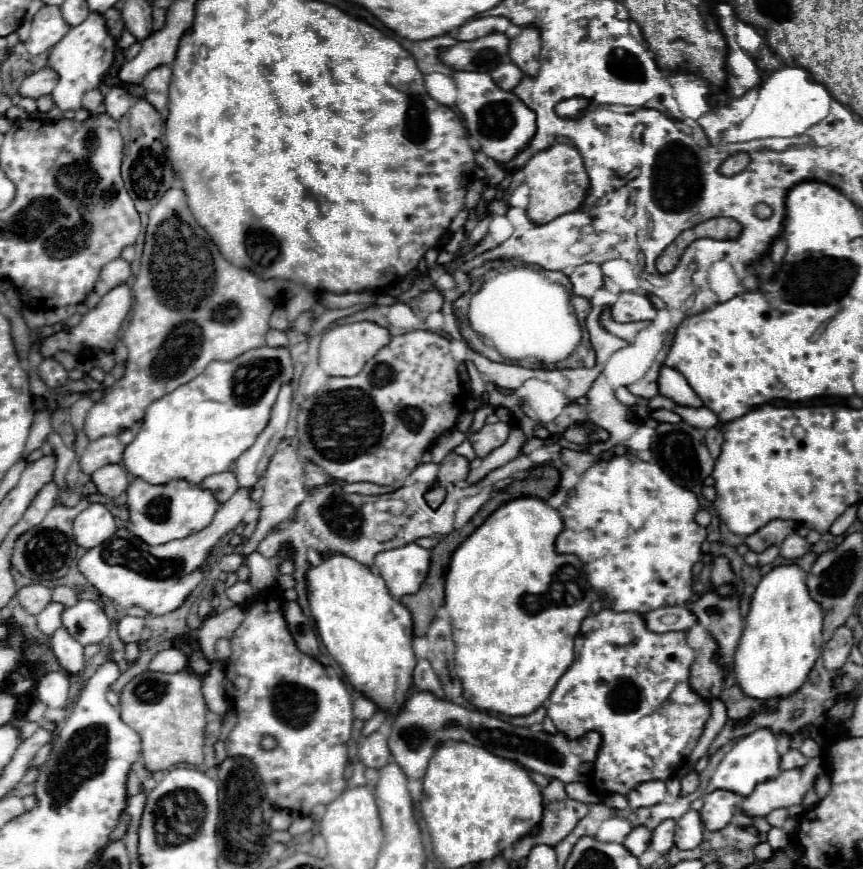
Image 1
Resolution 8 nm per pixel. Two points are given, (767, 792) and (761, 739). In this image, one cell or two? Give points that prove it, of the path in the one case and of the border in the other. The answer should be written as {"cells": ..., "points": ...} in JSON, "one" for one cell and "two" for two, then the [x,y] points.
{"cells":"two","points":[[743,797],[750,796],[750,794],[754,792],[758,784],[777,778],[781,774],[781,771]]}

